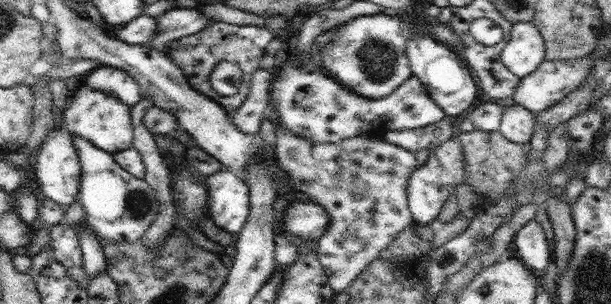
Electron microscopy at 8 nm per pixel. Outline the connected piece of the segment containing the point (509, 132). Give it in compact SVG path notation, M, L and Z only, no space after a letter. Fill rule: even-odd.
M514 104L504 108L499 130L514 143L530 143L535 131L535 114L523 105Z

